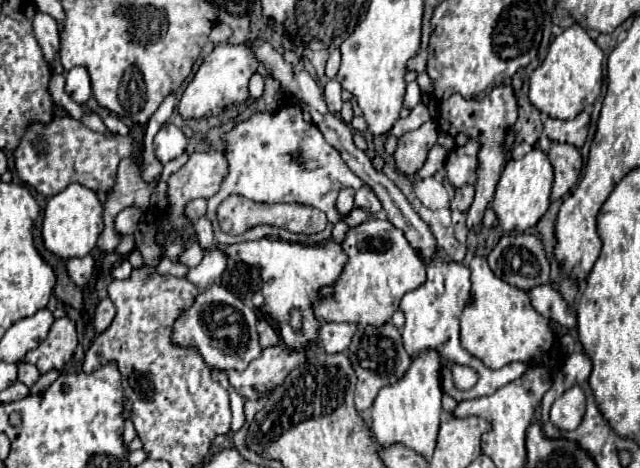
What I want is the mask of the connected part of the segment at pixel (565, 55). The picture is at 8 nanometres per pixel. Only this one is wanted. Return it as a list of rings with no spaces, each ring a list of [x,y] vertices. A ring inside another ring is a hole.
[[[573,24],[551,42],[545,60],[539,64],[539,68],[531,72],[529,102],[549,118],[569,120],[597,100],[601,84],[603,84],[603,52],[579,24]]]

